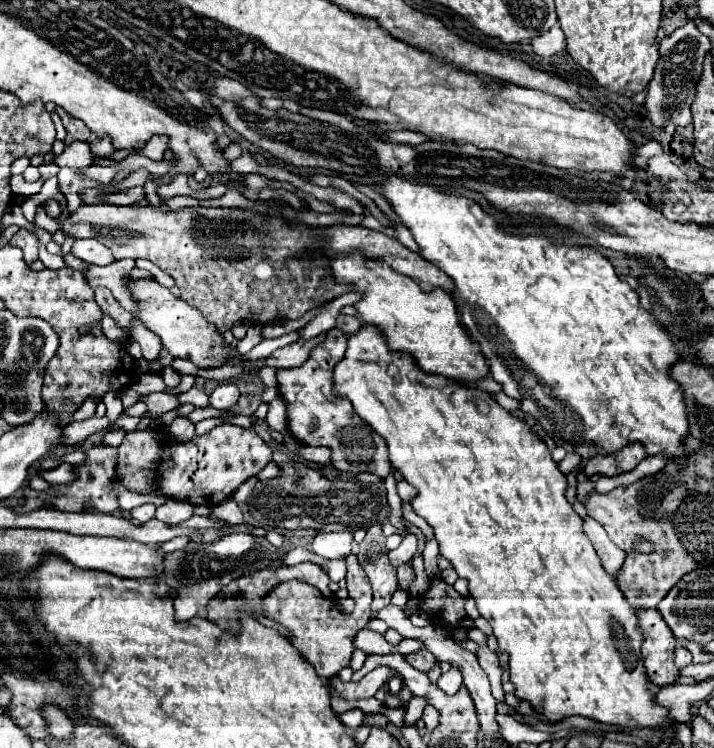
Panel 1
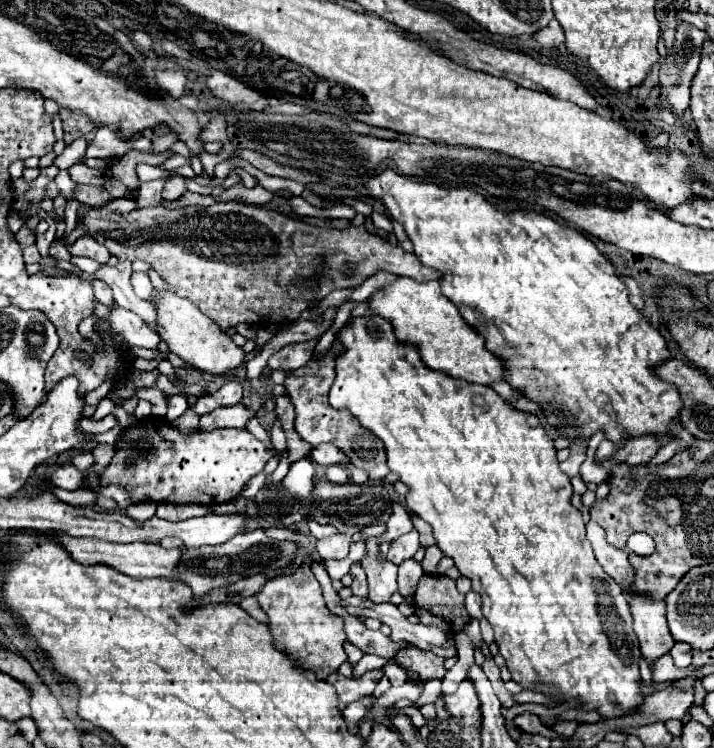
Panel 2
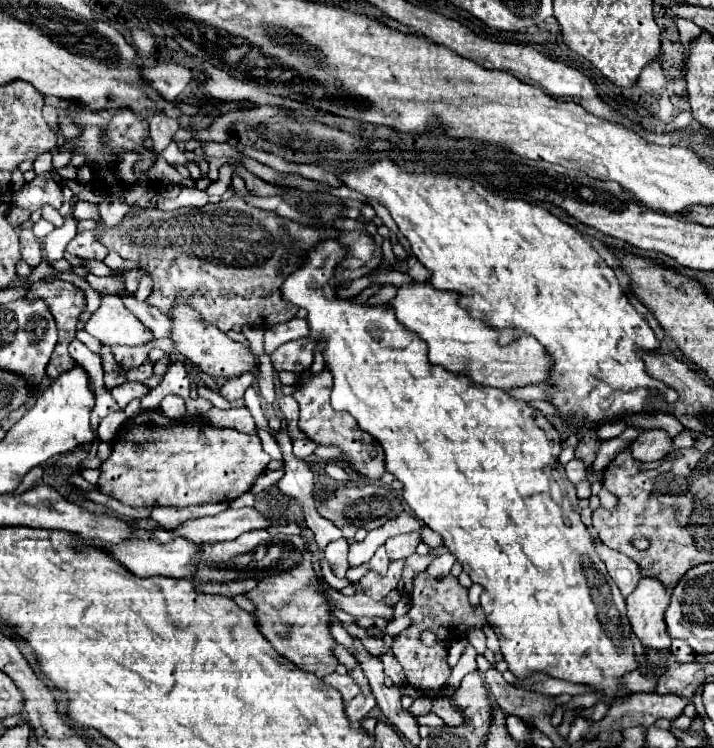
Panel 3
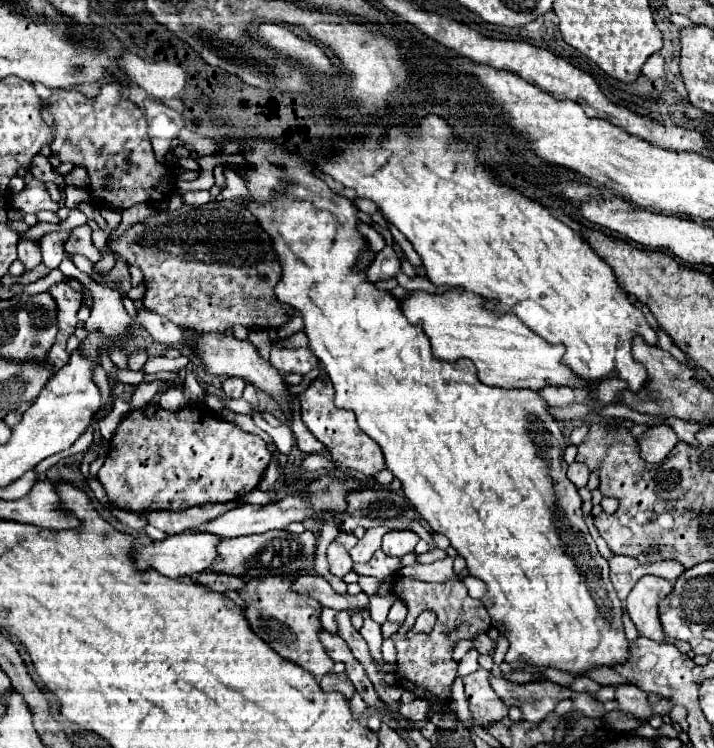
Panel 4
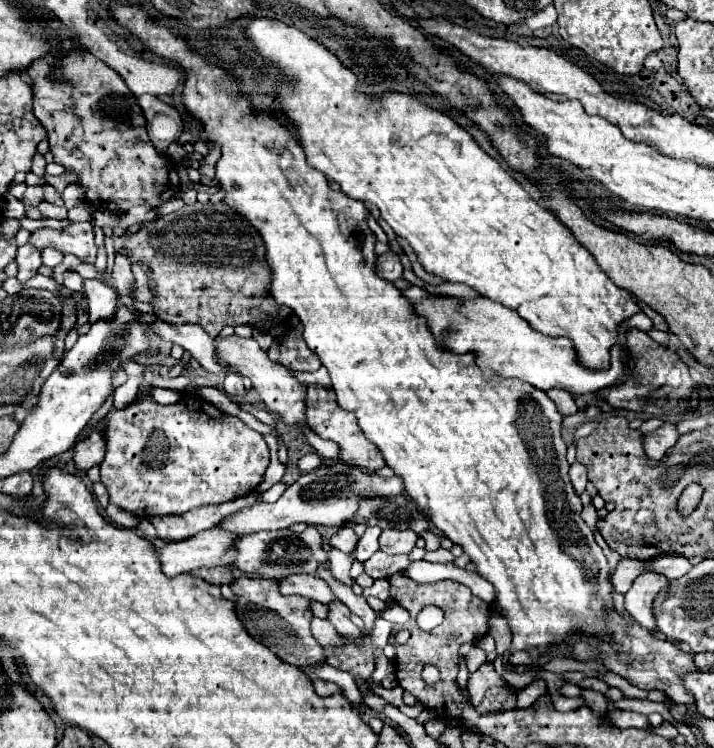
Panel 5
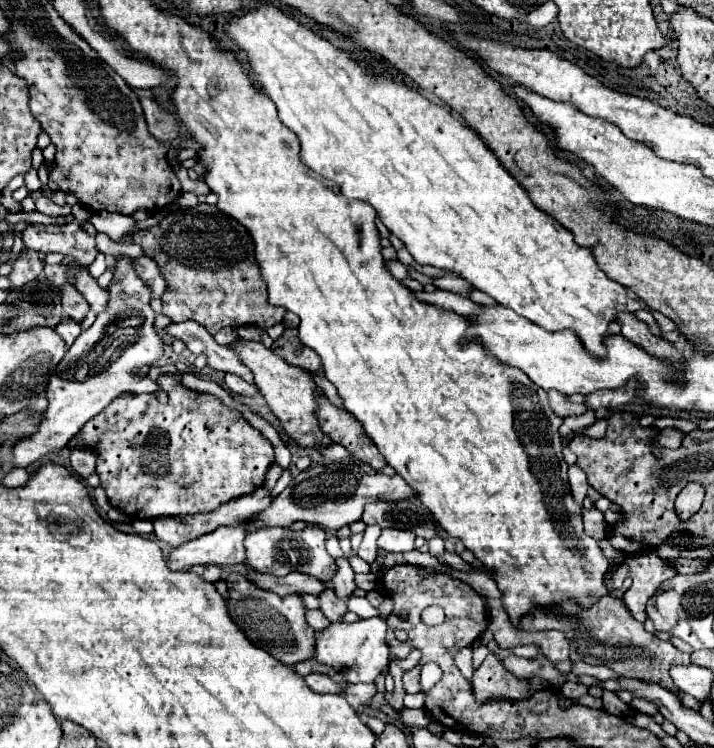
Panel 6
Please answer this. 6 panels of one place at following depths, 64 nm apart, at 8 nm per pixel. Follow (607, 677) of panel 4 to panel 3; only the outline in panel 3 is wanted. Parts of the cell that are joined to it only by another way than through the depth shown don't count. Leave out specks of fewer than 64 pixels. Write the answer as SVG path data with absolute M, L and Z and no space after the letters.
M658 668L658 670L656 670L656 678L646 680L646 678L642 678L638 672L630 672L630 674L626 674L626 676L622 678L622 686L624 686L626 690L630 690L630 692L654 692L660 674L662 674L662 670Z

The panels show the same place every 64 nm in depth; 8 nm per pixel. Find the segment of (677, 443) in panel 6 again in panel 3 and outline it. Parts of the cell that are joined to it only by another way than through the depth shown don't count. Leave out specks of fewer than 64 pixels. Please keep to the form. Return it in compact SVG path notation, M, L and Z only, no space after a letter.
M642 430L640 436L630 444L632 454L640 462L658 462L672 450L672 438L666 430Z

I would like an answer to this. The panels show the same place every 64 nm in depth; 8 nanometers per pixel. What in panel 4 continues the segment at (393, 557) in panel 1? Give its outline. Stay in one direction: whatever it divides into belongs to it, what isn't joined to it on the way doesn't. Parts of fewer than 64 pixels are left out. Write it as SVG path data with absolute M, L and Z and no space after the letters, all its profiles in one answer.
M390 530L382 538L382 550L388 556L404 556L414 550L418 540L418 534L414 534L412 530Z

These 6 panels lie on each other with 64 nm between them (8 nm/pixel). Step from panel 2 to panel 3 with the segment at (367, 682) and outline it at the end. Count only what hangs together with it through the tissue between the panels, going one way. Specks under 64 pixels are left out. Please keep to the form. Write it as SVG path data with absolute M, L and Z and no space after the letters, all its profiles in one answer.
M332 672L332 674L324 676L322 680L324 680L326 684L332 684L332 686L342 694L344 702L348 702L348 700L352 700L356 694L360 694L360 688L356 686L356 682L354 682L348 674L346 674L346 676L340 676L340 674Z

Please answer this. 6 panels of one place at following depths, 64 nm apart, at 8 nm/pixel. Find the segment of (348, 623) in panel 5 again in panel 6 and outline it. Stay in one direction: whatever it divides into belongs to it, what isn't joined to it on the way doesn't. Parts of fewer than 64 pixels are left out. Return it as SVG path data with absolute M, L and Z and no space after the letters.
M328 586L322 594L318 594L318 602L320 602L320 610L324 612L324 616L328 620L334 620L334 622L340 622L342 616L348 612L346 604L340 602L334 594L334 590Z

